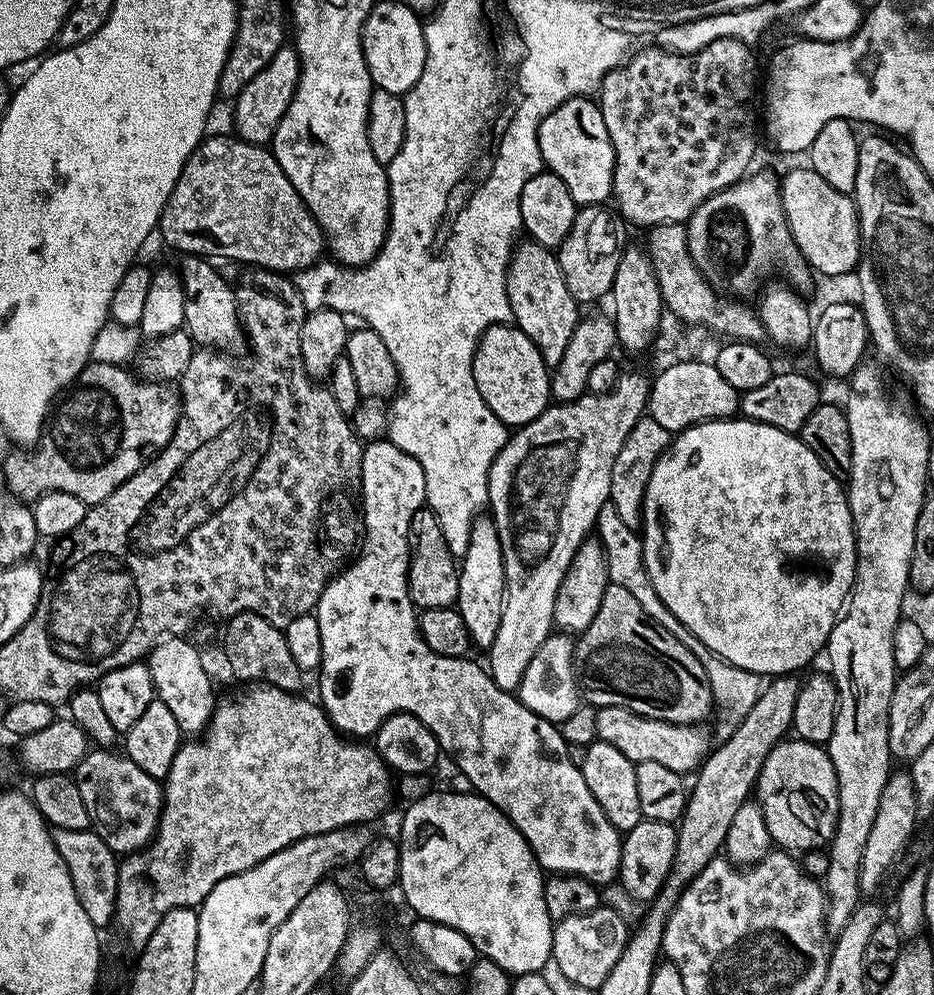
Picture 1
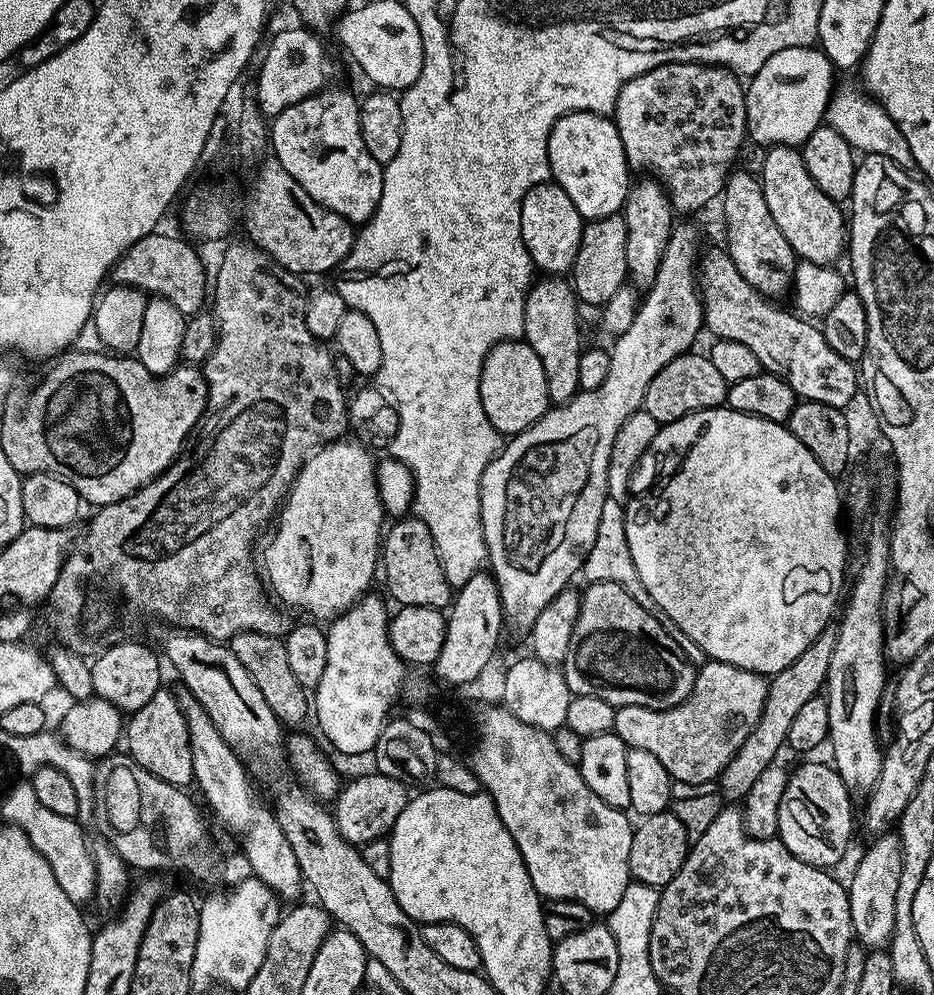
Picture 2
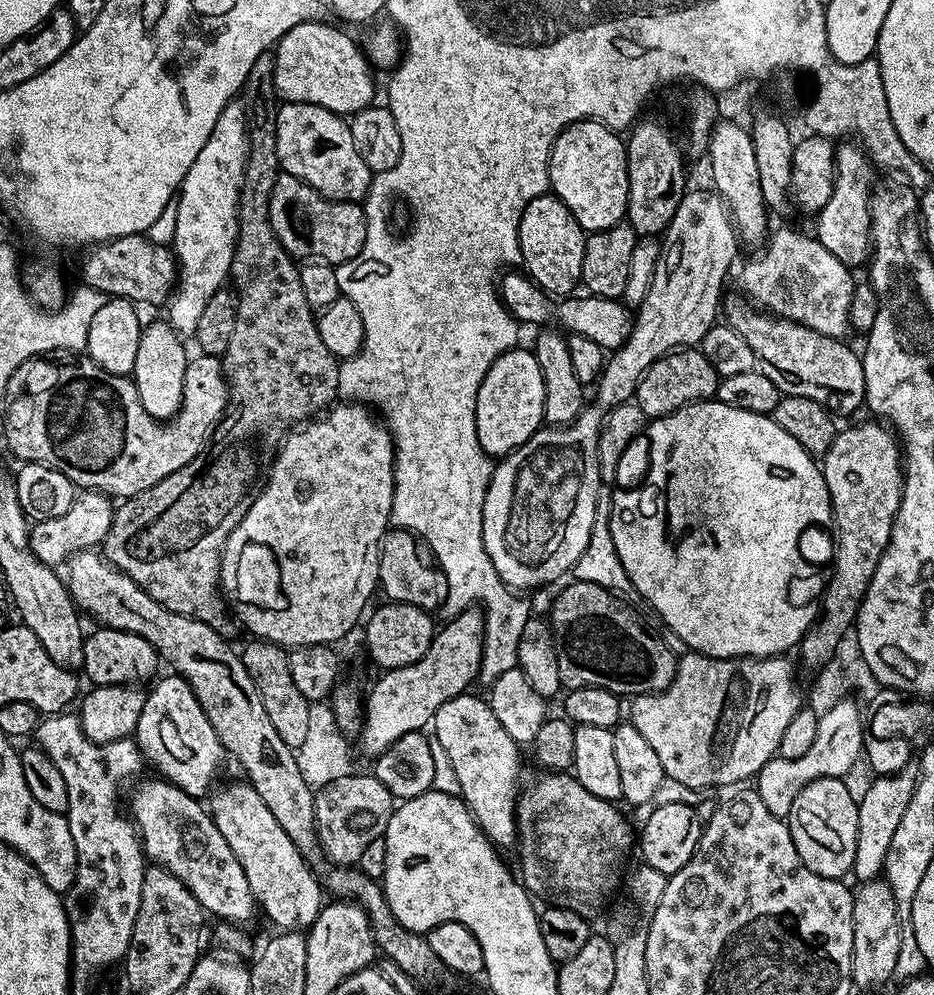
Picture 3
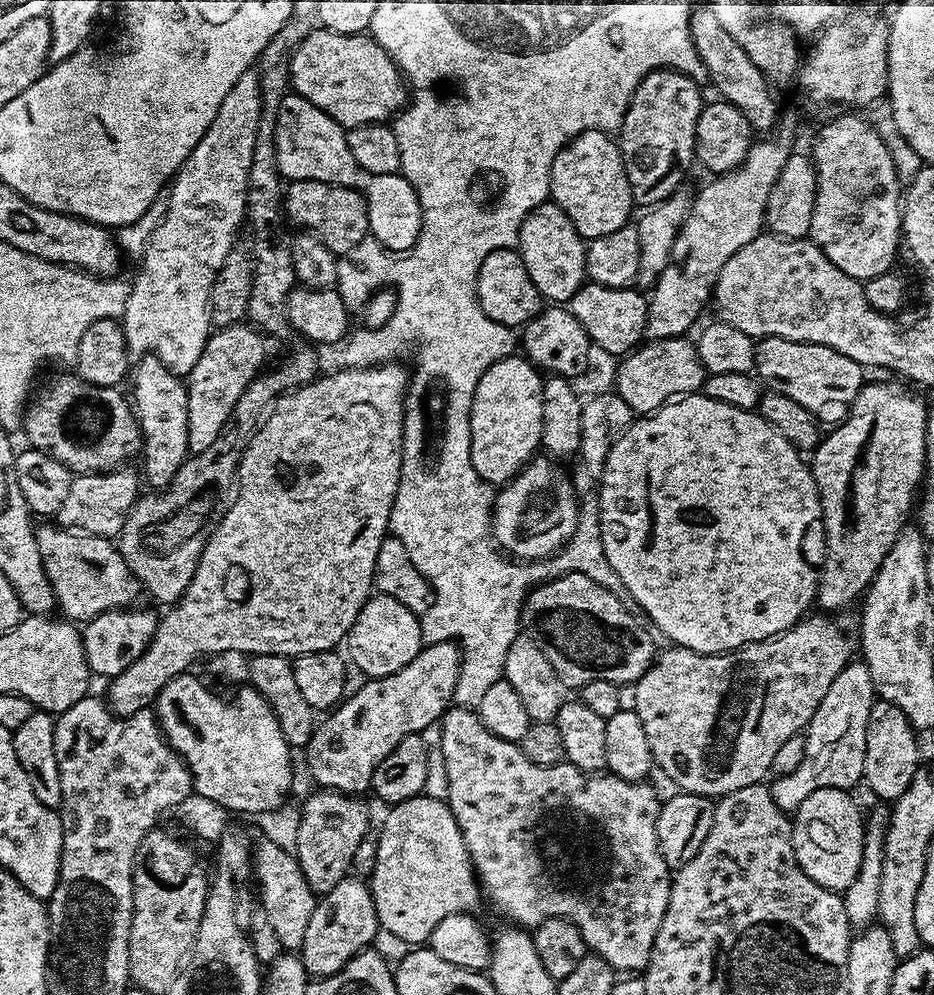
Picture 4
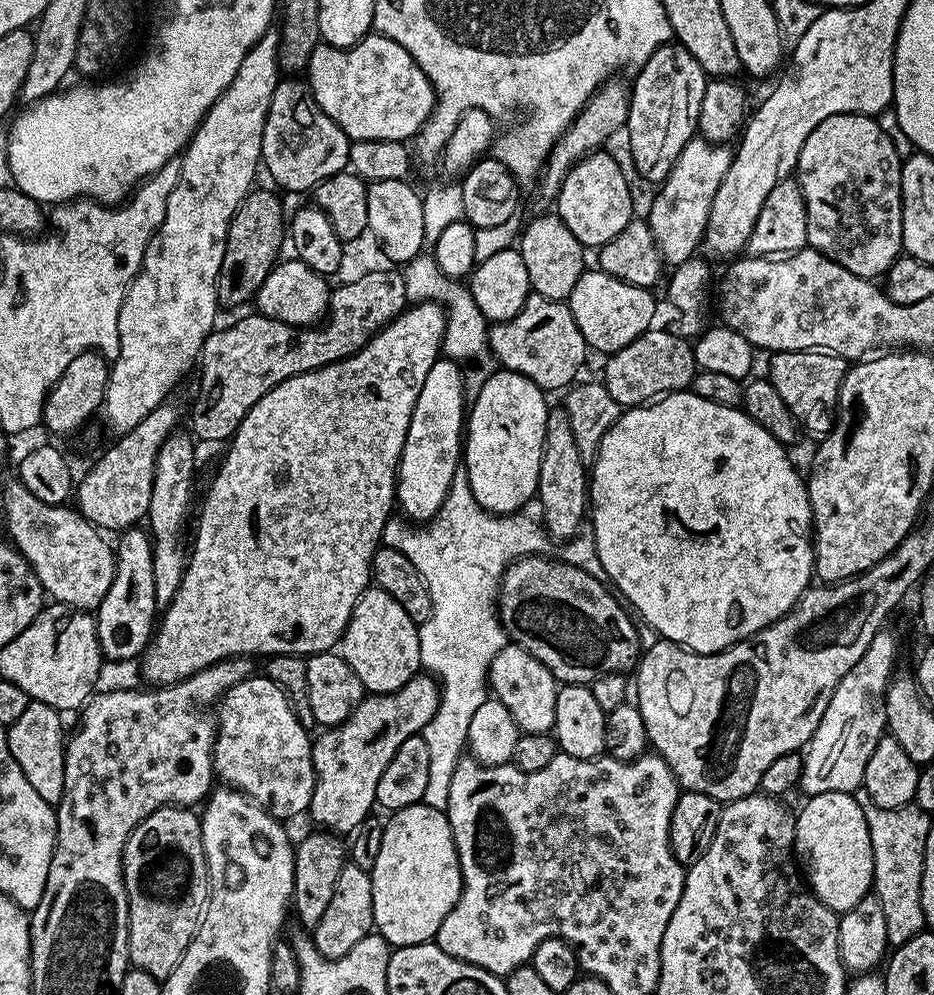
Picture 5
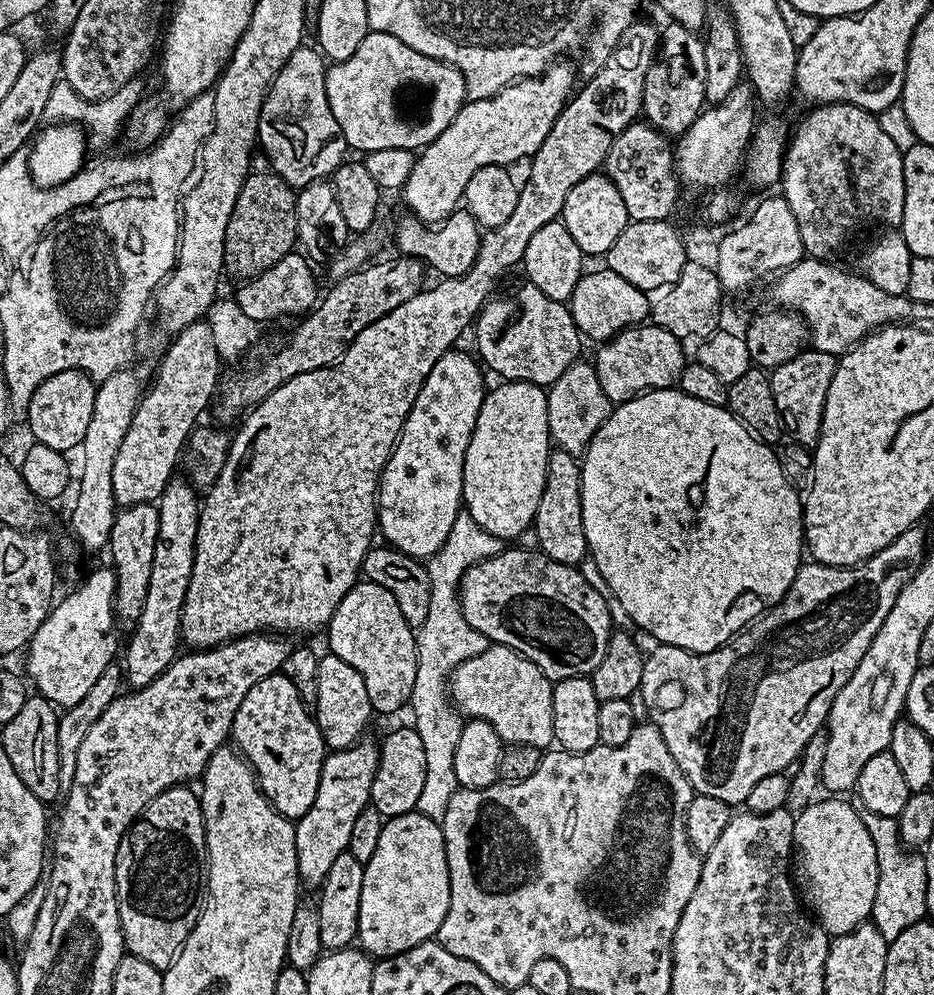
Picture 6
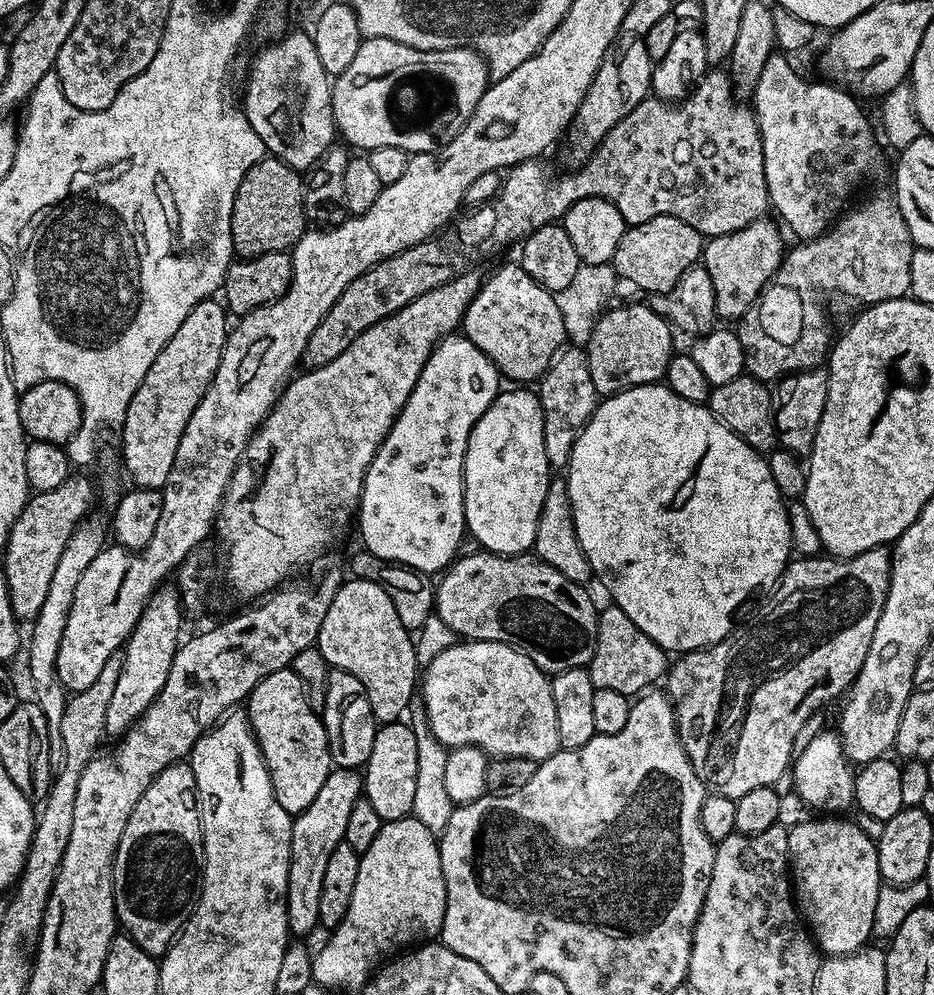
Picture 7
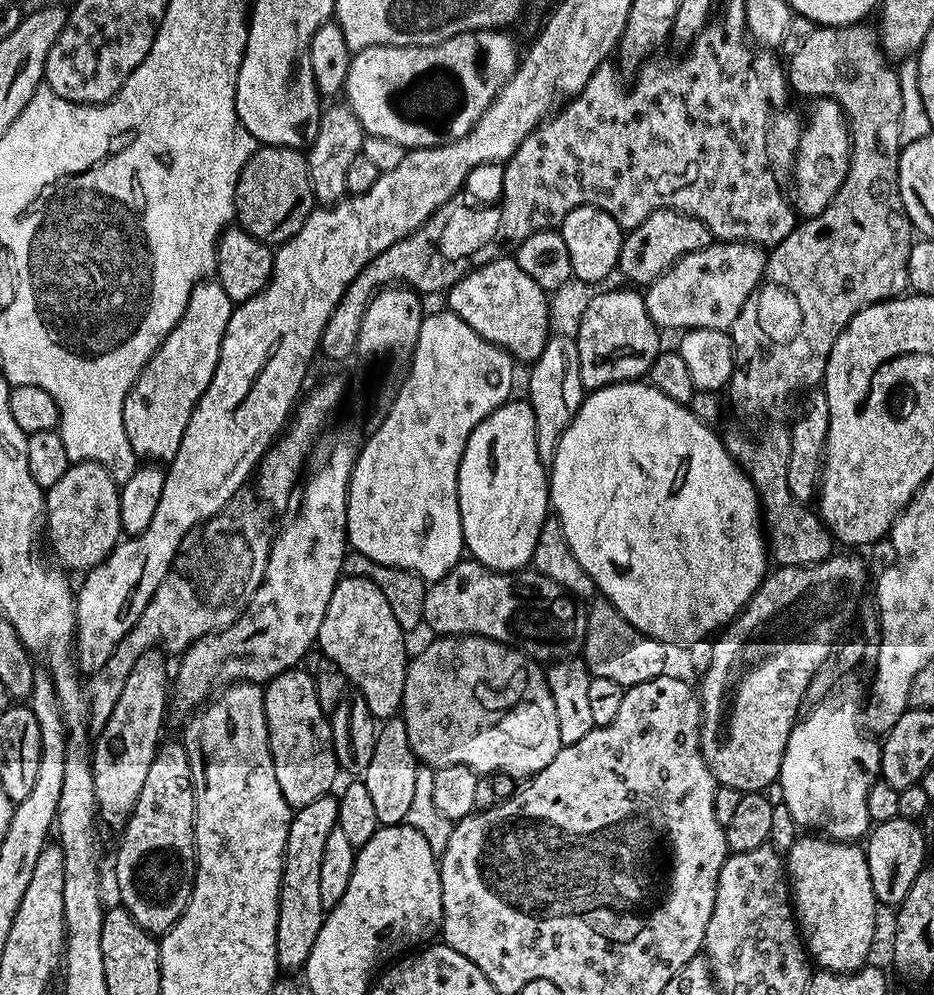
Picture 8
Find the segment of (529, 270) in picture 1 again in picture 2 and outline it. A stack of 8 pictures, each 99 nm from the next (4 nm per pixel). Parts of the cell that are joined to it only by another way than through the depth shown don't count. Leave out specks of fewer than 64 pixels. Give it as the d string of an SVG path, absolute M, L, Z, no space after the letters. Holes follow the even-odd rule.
M540 278L524 300L523 339L538 354L542 374L546 374L546 394L553 405L573 400L580 387L580 312L576 293L564 278Z

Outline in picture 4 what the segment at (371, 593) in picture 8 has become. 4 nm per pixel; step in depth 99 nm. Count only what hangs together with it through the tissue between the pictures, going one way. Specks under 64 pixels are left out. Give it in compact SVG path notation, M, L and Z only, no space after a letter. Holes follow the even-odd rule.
M373 594L362 606L358 618L354 618L354 626L346 637L347 644L346 656L355 671L357 668L358 671L365 672L363 675L368 678L389 676L402 670L402 666L414 662L420 649L425 647L420 616L402 606L398 598Z

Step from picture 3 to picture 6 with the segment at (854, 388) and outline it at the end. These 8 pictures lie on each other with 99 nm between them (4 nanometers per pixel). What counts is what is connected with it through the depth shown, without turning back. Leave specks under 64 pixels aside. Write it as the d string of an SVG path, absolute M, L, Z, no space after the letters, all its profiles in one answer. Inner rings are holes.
M805 350L800 352L790 362L782 362L782 366L771 369L772 389L774 390L774 406L778 406L780 423L800 444L805 444L808 450L815 449L820 440L822 418L826 406L826 394L830 390L830 382L836 373L837 357Z

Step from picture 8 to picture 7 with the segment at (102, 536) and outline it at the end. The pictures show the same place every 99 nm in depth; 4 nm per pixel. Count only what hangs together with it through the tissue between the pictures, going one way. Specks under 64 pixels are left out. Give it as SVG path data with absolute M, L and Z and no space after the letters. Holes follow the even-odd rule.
M70 474L62 486L54 490L36 492L29 495L28 504L18 514L4 548L4 568L2 575L8 583L10 602L17 620L31 622L35 620L46 594L50 591L50 578L54 575L54 566L66 550L66 542L74 530L93 511L92 503L98 500L98 488L88 476Z

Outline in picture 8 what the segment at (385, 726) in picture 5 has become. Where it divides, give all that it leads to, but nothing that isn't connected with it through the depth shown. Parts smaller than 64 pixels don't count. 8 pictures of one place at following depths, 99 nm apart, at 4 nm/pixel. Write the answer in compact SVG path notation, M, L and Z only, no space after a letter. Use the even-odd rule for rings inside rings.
M329 794L318 798L314 802L310 802L305 808L295 809L296 816L287 821L286 835L284 838L284 869L282 870L282 878L278 881L278 903L276 905L276 917L278 918L278 926L276 927L276 962L281 969L292 970L288 968L296 968L296 970L303 969L304 964L310 958L310 950L314 950L314 938L318 938L318 930L322 930L322 922L326 915L326 909L322 906L322 897L320 896L320 867L322 866L322 853L326 846L326 838L330 838L330 834L337 827L336 819L338 818L338 799L335 795Z

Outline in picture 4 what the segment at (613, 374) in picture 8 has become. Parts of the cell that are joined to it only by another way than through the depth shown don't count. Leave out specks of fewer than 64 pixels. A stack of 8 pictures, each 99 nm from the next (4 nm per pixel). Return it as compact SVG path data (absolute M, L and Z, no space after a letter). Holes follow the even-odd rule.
M684 336L669 340L648 340L628 352L616 368L616 395L630 406L633 414L651 414L665 404L682 396L699 393L704 387L706 373L695 343Z

